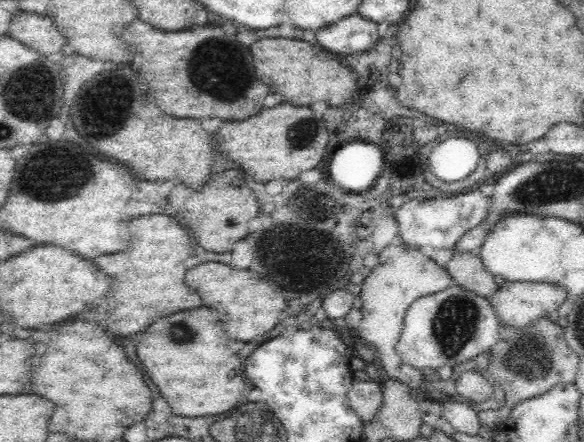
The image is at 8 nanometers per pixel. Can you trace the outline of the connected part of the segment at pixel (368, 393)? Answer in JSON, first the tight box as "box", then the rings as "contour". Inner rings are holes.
{"box":[347,379,383,424],"contour":[[[354,379],[347,393],[351,408],[365,424],[380,407],[383,400],[382,384],[374,380]]]}

